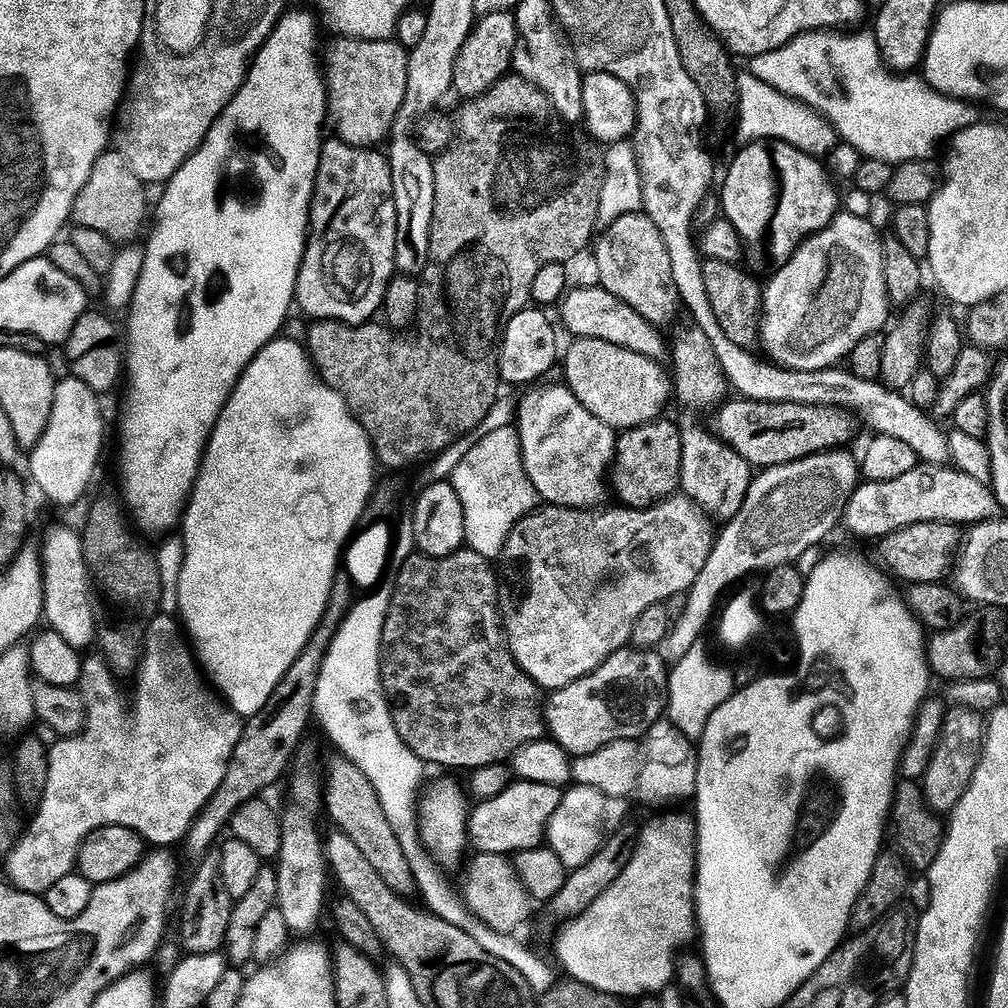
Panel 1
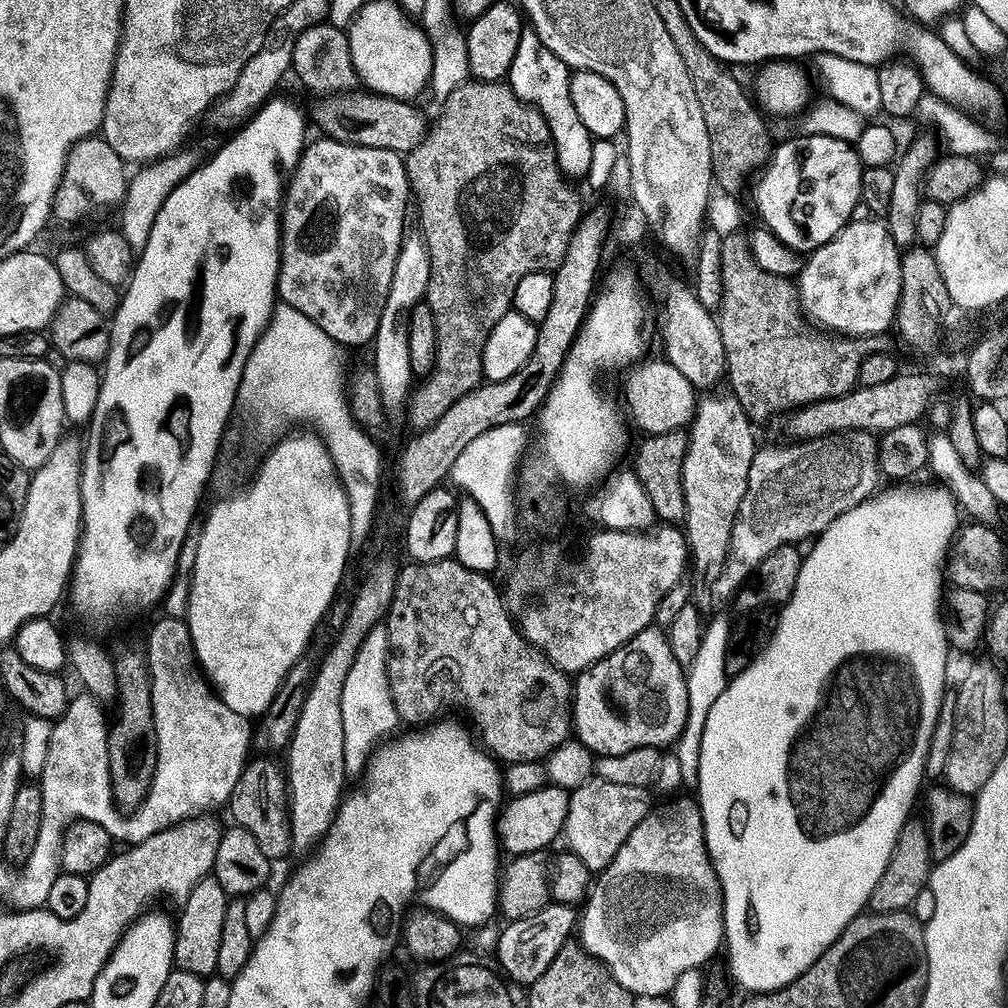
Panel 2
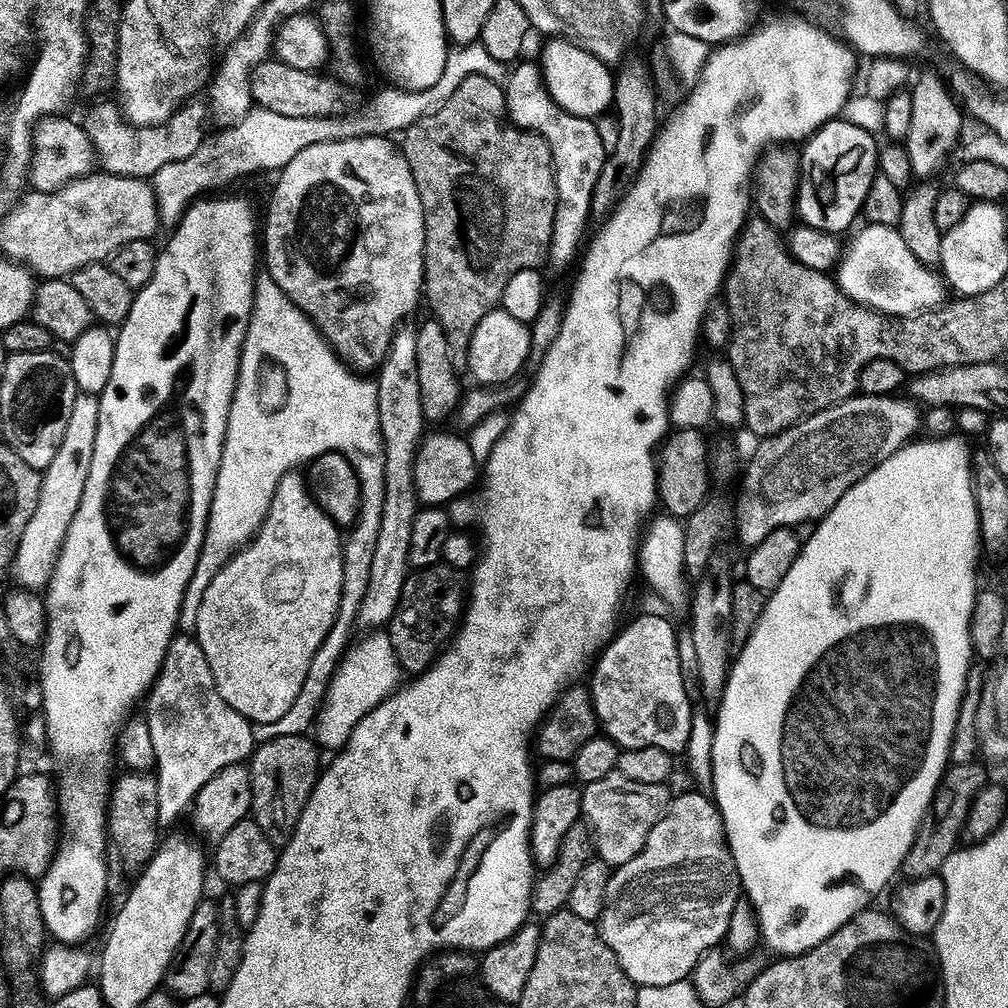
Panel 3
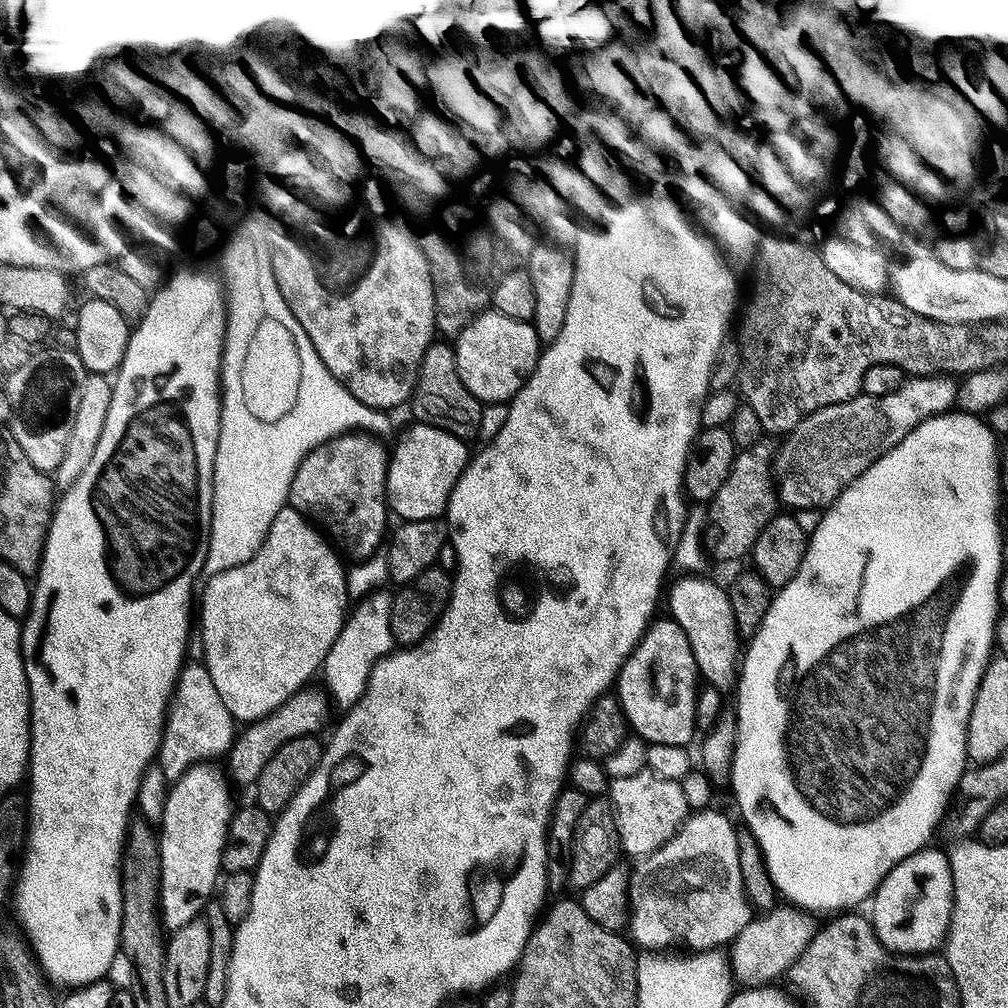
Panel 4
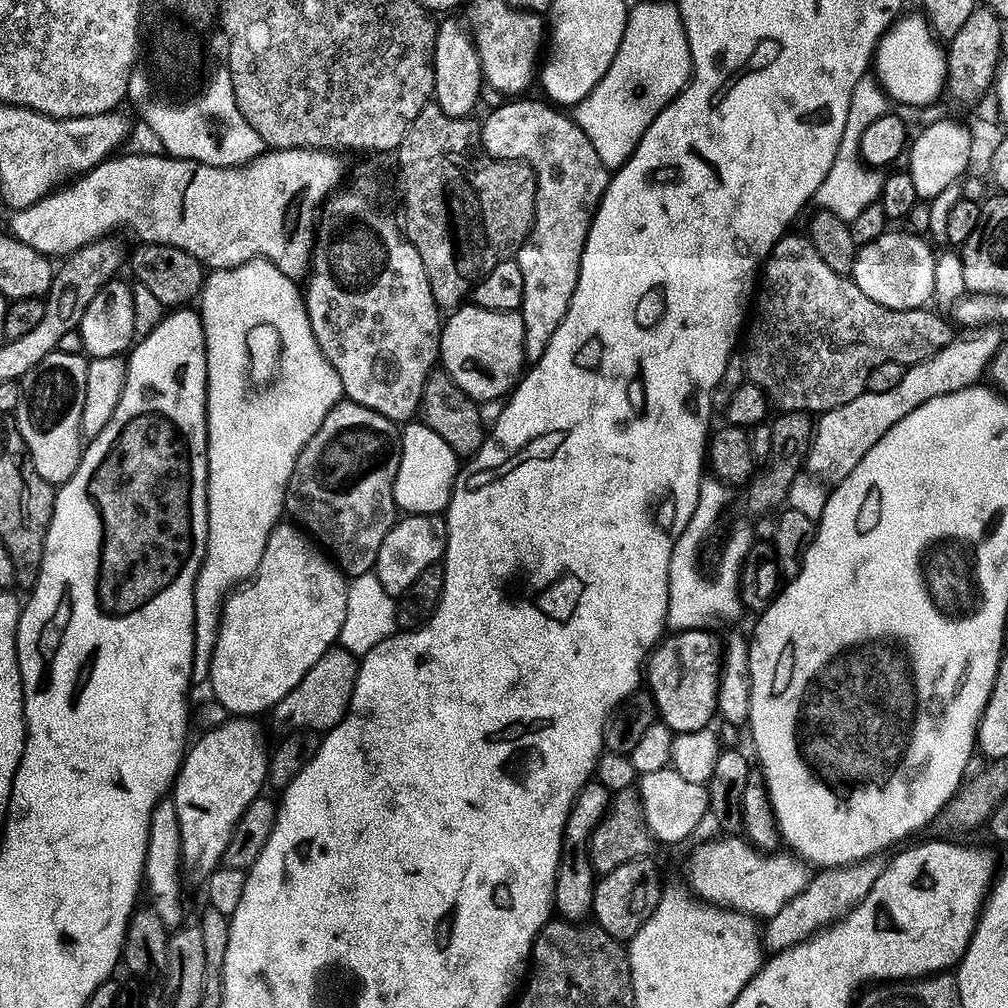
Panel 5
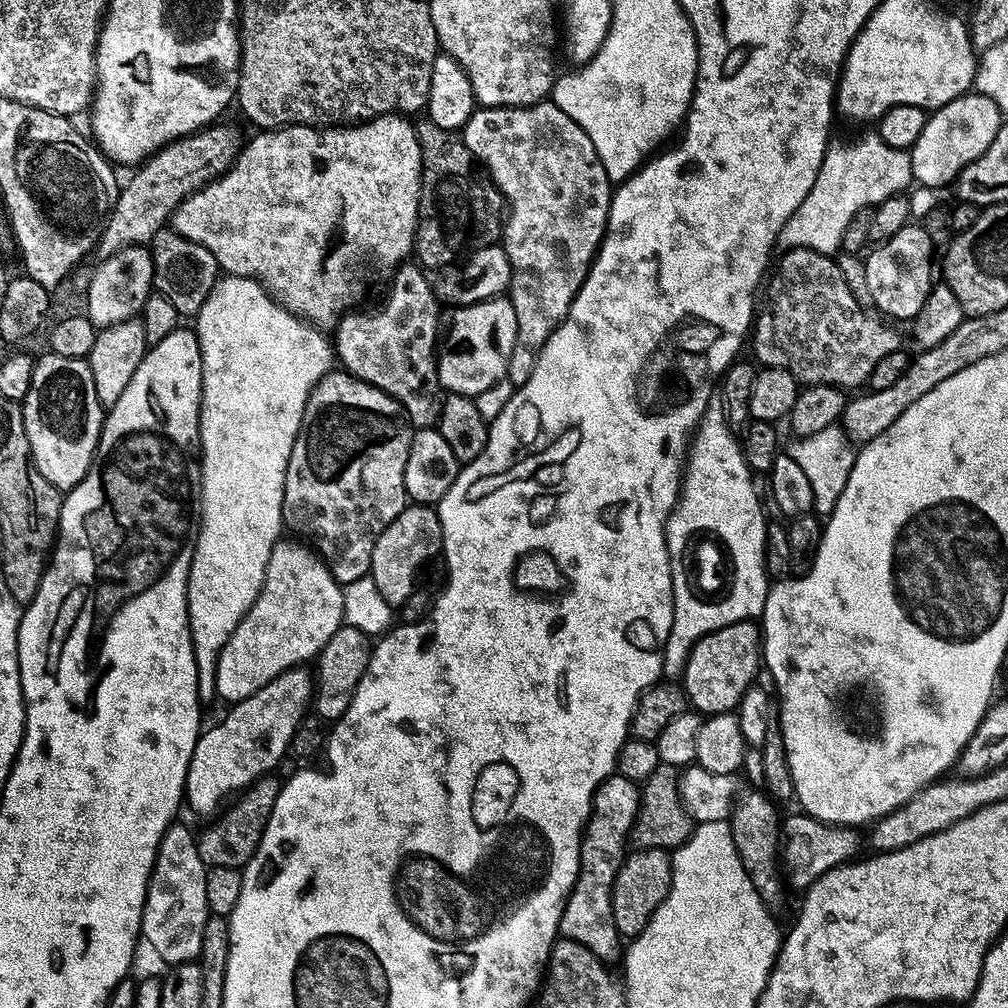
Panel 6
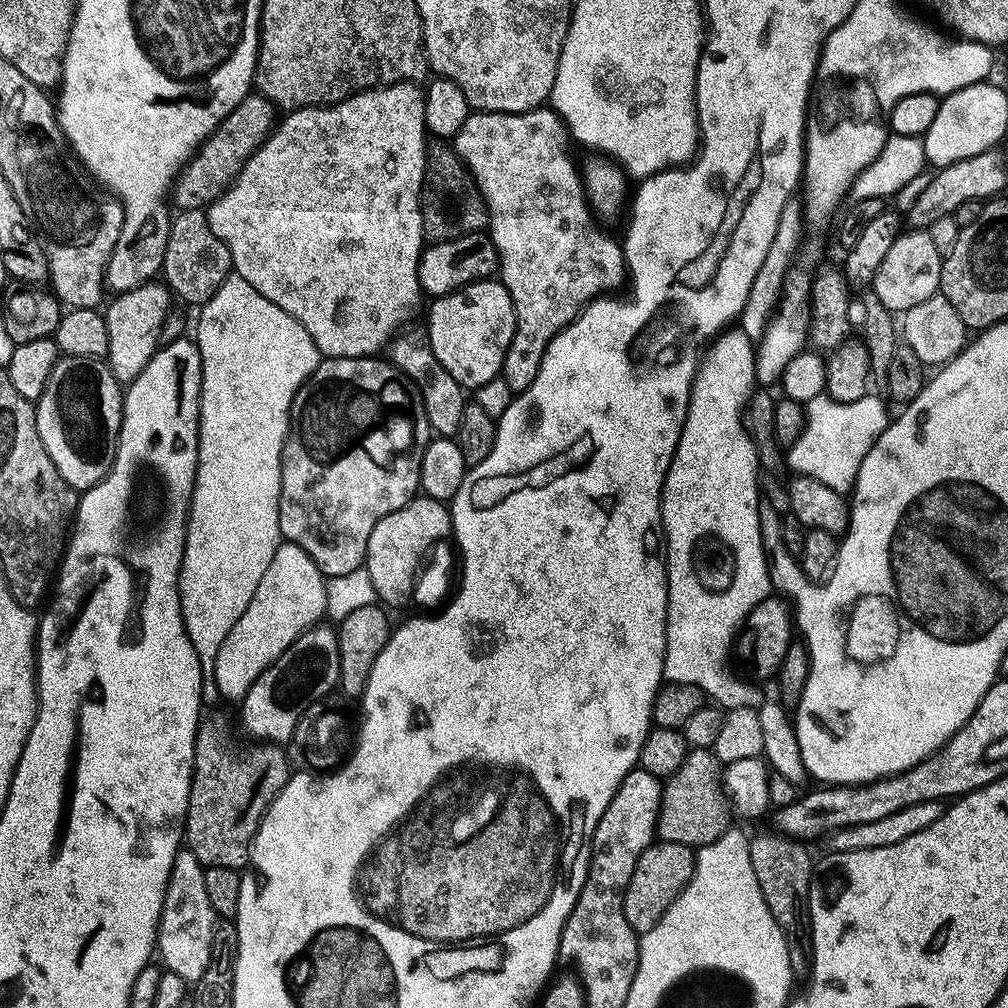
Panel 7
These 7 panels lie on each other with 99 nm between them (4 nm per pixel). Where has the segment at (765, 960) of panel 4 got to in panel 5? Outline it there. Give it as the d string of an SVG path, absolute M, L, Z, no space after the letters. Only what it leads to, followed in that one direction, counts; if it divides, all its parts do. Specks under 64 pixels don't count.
M883 855L869 856L868 859L860 860L856 864L845 864L838 868L817 871L817 876L815 873L809 879L802 894L790 898L790 902L786 902L786 906L782 906L778 914L767 917L768 929L766 927L763 929L763 943L769 949L772 947L773 953L778 953L784 948L792 948L795 944L800 944L821 928L835 924L840 917L860 904L866 898L866 894L870 894L870 886L874 886L874 882L882 874L885 863Z

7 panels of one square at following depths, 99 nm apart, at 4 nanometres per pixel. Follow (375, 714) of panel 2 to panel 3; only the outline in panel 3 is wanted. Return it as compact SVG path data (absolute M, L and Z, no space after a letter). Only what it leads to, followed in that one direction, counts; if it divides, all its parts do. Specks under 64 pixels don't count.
M369 631L364 637L365 640L357 639L344 653L343 659L336 667L332 684L328 687L318 723L314 728L314 736L321 749L343 748L354 726L358 726L358 722L362 722L362 718L366 718L366 714L370 714L374 706L378 706L386 697L391 696L401 683L402 669L396 661L394 646L387 631Z

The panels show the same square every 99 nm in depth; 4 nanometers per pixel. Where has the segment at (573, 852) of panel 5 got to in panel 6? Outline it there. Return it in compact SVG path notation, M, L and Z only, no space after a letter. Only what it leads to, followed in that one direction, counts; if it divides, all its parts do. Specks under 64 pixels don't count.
M619 774L607 776L596 788L596 793L592 796L592 812L584 826L584 835L580 838L578 878L574 882L572 892L568 895L567 902L564 904L562 918L560 919L559 935L563 939L582 942L582 946L589 948L595 956L605 962L619 961L622 956L622 944L620 948L622 937L614 922L614 910L612 909L612 887L626 855L624 843L629 843L632 827L640 809L640 794L641 789L638 787L637 781Z

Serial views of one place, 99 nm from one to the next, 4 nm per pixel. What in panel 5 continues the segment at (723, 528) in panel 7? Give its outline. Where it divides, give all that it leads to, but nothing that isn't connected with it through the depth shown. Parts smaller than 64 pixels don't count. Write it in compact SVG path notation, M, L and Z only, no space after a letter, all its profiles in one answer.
M708 478L700 485L698 506L690 522L676 539L674 550L670 554L670 574L668 575L668 622L672 630L703 629L711 620L732 620L742 612L740 598L741 569L749 559L754 548L752 532L746 525L740 524L732 532L722 550L722 558L714 567L700 558L700 543L704 535L715 526L728 504L729 485L725 481Z

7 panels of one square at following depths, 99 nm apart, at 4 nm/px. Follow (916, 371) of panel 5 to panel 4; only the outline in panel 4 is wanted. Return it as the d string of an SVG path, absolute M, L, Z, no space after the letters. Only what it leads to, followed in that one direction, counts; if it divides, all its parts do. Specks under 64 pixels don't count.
M914 376L905 379L894 394L886 394L882 398L873 398L863 394L847 400L845 404L826 406L814 414L810 414L804 421L787 433L779 445L774 461L774 476L778 481L778 500L785 509L827 509L833 504L866 469L878 458L882 458L891 448L898 446L906 434L910 434L923 420L932 416L943 416L946 412L953 411L956 402L957 381L951 376Z

